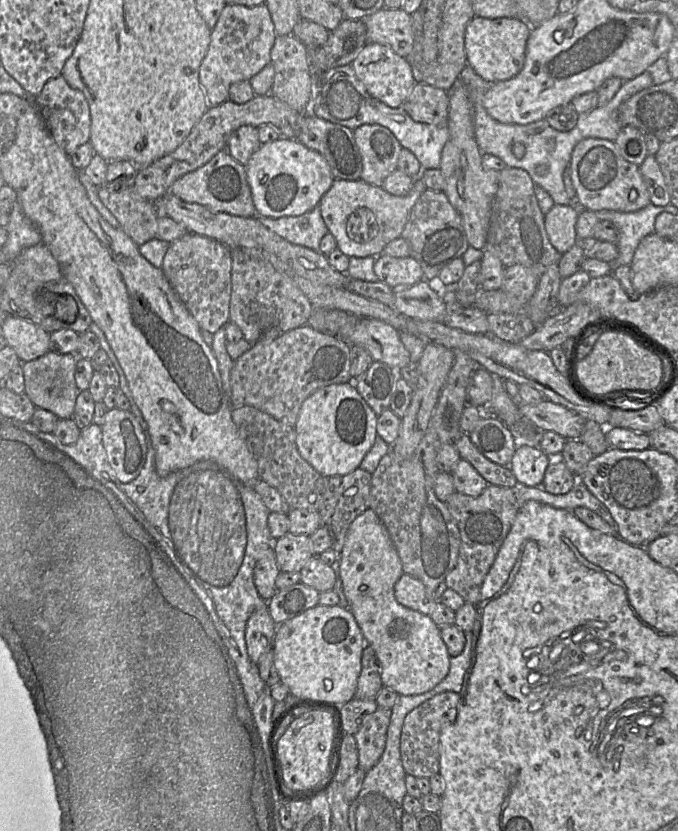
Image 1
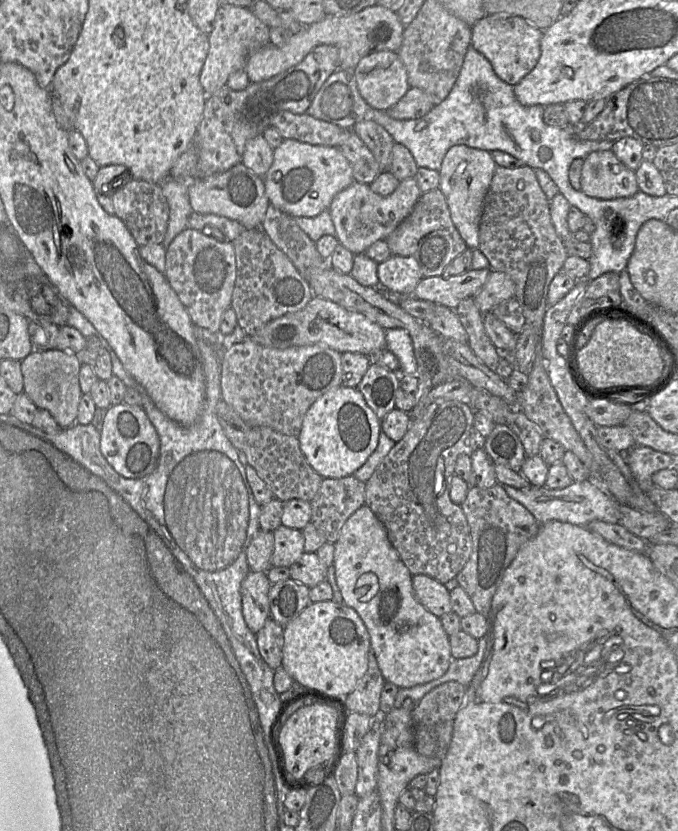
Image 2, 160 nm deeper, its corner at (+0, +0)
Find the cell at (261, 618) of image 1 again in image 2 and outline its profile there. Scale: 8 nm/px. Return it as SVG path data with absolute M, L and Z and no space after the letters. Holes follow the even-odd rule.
M250 571L241 583L242 614L248 628L256 634L271 618L270 583L267 573Z

